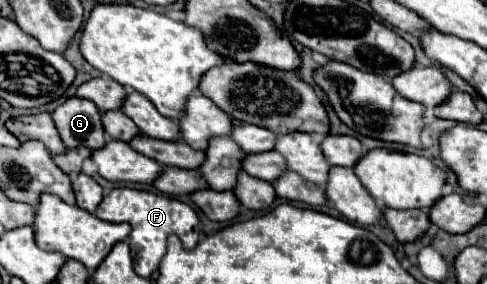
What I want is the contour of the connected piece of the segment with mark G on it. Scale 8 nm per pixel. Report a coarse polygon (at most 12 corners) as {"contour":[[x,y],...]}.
{"contour":[[73,97],[51,115],[67,149],[107,143],[101,111]]}

